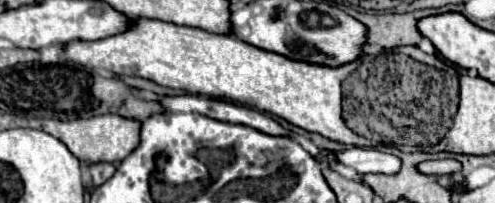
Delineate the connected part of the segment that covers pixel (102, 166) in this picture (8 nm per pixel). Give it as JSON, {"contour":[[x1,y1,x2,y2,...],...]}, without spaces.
{"contour":[[98,162,98,164,90,164,88,170,90,170,90,174,92,174,94,186,100,186,100,184,104,184,104,182,114,174,116,168,114,168,114,164,110,164,110,162]]}

